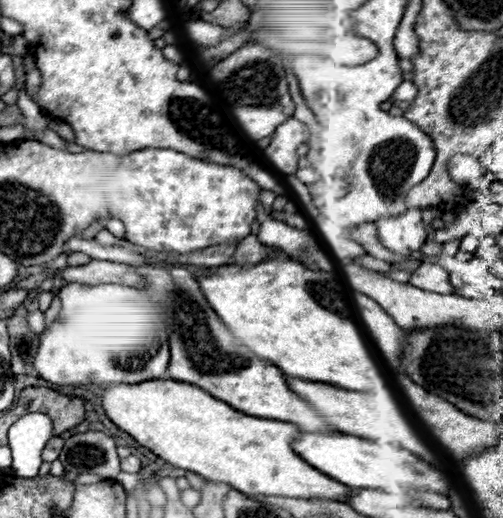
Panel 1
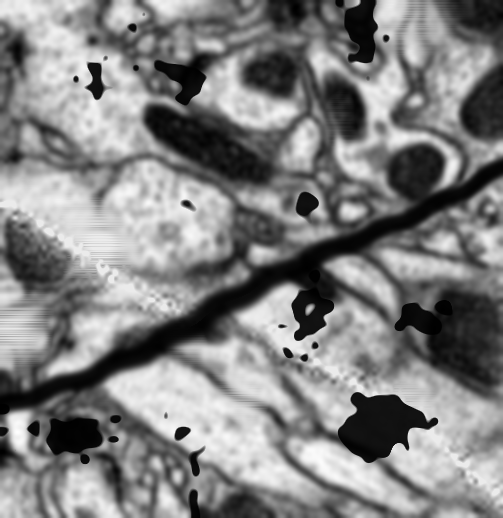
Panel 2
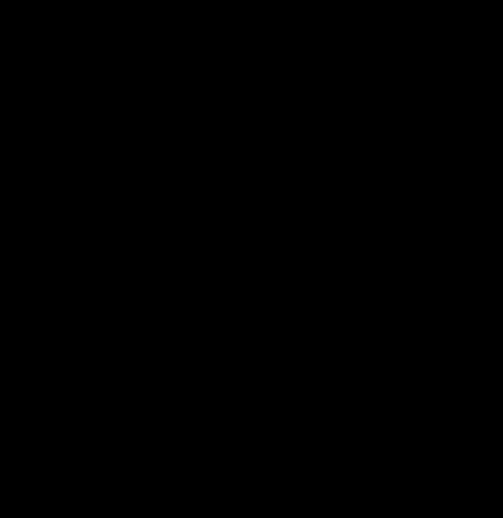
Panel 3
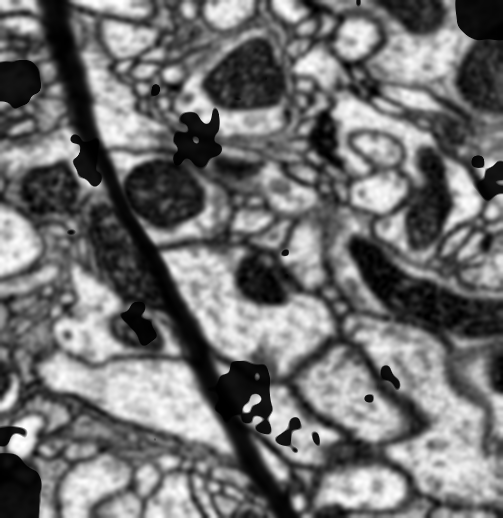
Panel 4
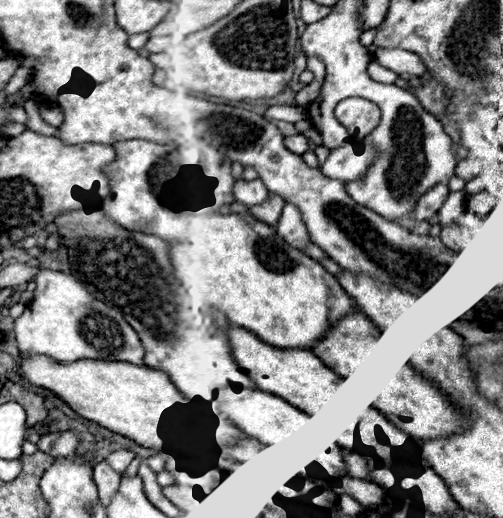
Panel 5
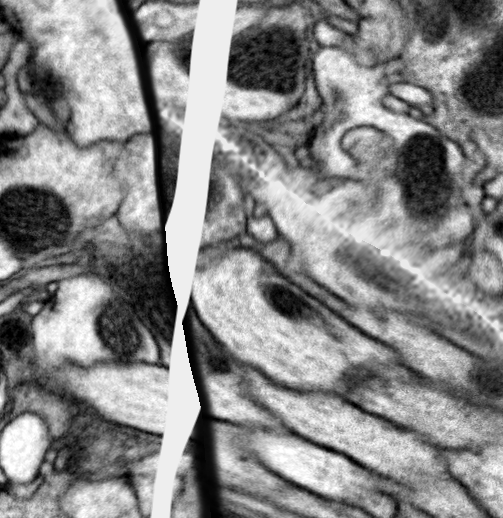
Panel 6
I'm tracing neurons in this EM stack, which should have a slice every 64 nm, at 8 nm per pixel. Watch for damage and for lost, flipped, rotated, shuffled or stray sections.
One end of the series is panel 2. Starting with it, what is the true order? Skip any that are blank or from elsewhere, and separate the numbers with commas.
2, 1, 6, 5, 4

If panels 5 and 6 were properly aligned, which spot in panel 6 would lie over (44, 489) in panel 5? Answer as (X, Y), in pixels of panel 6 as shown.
(61, 507)

